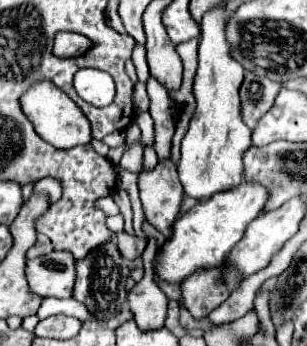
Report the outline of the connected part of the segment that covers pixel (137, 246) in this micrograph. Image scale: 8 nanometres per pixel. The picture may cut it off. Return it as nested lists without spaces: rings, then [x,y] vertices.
[[[125,230],[117,232],[117,240],[119,240],[119,242],[117,242],[117,244],[119,244],[119,252],[121,252],[121,256],[127,258],[127,260],[139,258],[141,252],[145,250],[145,246],[147,246],[147,240],[145,240],[145,238],[135,238],[135,236],[127,234]]]

